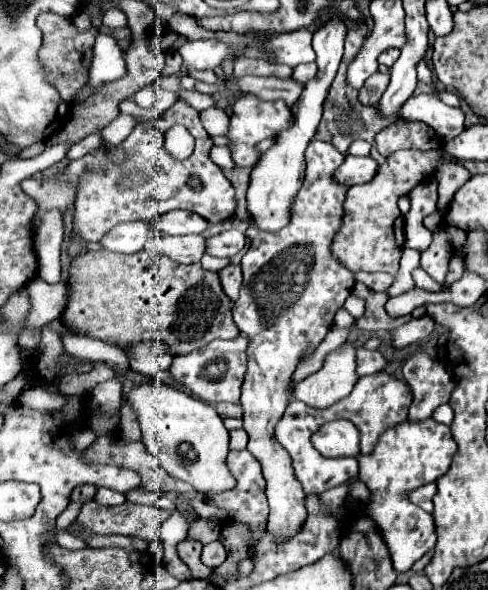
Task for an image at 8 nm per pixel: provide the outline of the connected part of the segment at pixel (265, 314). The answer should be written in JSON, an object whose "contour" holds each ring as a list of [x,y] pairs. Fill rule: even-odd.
{"contour":[[[311,141],[307,147],[307,177],[303,187],[291,205],[291,221],[287,227],[267,233],[249,219],[245,235],[251,245],[243,255],[243,287],[241,297],[233,305],[233,321],[241,333],[249,337],[247,349],[247,375],[243,383],[243,429],[249,433],[247,451],[261,463],[263,477],[267,483],[269,519],[267,529],[275,539],[293,535],[305,521],[307,511],[303,505],[305,491],[297,481],[291,457],[275,441],[275,425],[285,413],[289,403],[291,375],[299,363],[299,357],[311,343],[317,347],[325,333],[333,325],[335,299],[337,309],[343,307],[355,281],[353,273],[339,265],[331,257],[331,241],[341,225],[345,185],[335,185],[331,173],[343,163],[345,155],[339,153],[331,143]]]}

